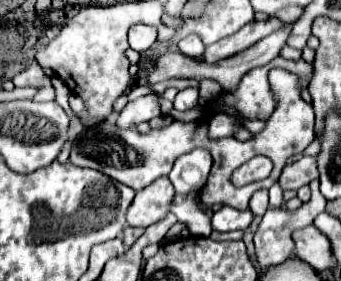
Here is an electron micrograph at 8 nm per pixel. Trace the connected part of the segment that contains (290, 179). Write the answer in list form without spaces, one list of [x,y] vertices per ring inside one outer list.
[[[304,155],[296,163],[288,163],[282,169],[282,175],[280,175],[278,183],[280,183],[282,189],[294,189],[294,191],[298,191],[302,185],[308,185],[314,179],[318,179],[316,159]]]

